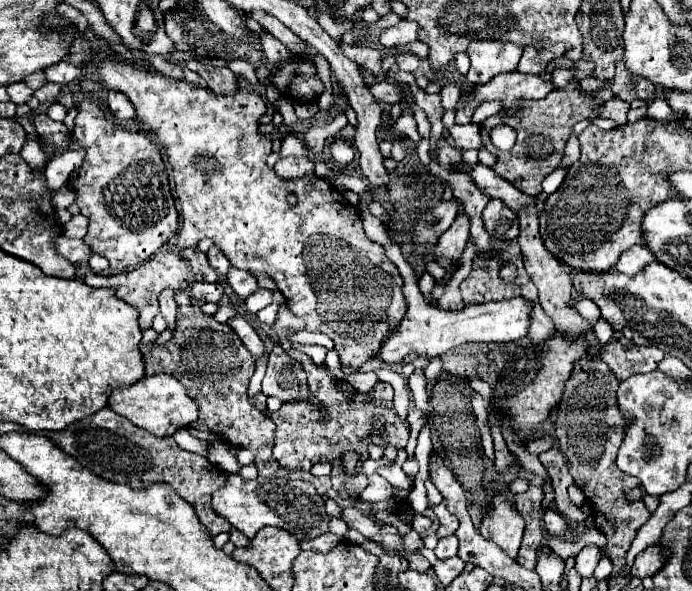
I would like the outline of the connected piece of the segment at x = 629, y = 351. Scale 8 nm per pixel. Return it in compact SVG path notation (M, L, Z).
M612 340L602 348L602 360L612 368L618 380L656 370L662 358L664 352L656 346L624 346L618 340Z

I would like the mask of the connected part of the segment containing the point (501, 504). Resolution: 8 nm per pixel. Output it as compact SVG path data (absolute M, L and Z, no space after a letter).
M498 494L488 510L488 516L482 520L480 534L486 540L498 544L510 558L516 558L522 542L522 532L524 520L520 518L514 502Z

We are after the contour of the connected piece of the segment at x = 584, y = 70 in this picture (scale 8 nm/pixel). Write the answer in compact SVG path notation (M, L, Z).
M578 60L578 62L574 62L572 70L574 70L574 78L572 80L584 80L586 76L592 74L594 64L592 62L586 62L586 60Z

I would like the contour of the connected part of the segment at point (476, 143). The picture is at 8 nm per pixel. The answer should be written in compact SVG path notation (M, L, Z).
M454 124L450 128L450 134L460 150L480 150L482 148L482 136L480 136L480 126L476 124Z

